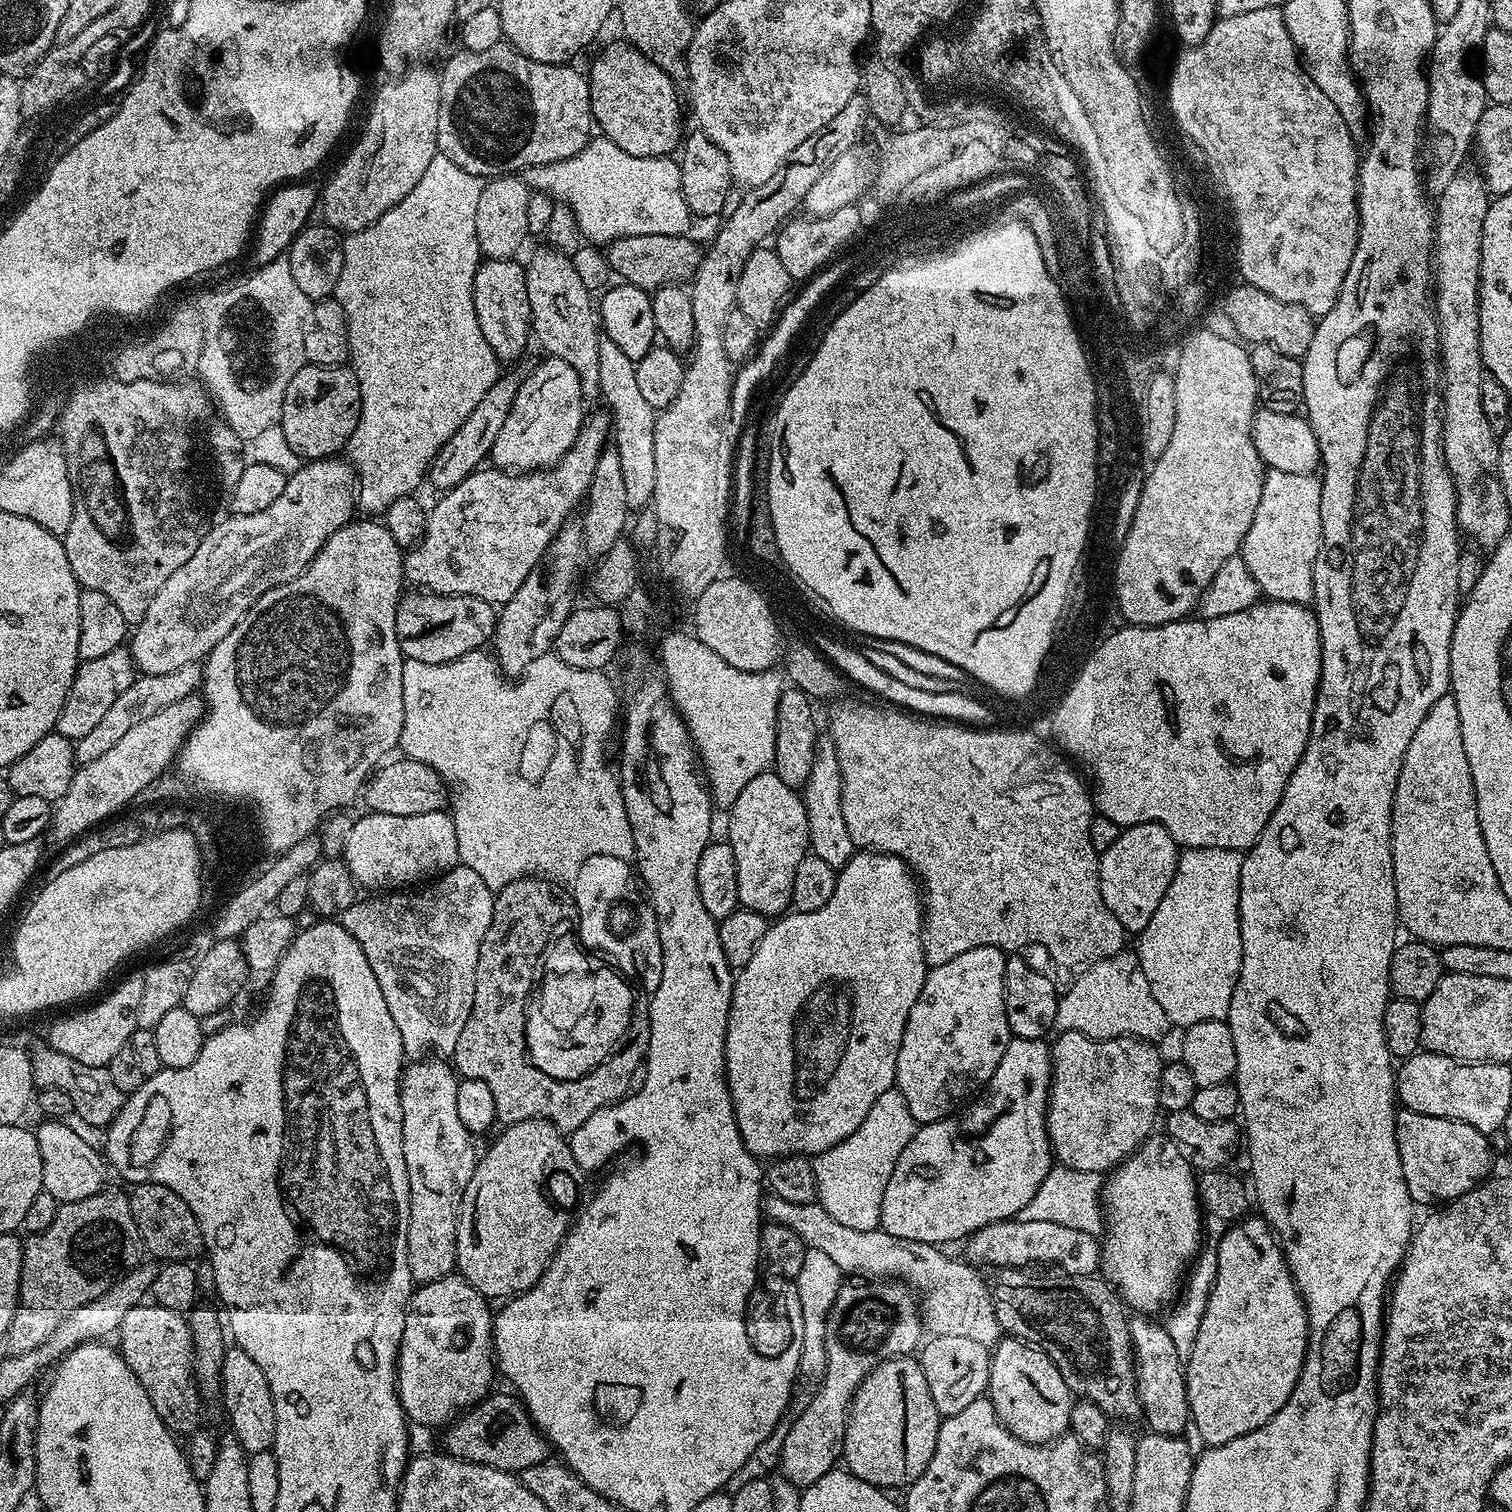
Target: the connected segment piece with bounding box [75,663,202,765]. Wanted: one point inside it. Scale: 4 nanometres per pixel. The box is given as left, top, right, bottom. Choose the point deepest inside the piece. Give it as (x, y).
(146, 695)

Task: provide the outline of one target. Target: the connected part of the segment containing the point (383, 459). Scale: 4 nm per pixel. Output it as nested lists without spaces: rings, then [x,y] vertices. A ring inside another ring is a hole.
[[[438,154],[430,162],[430,166],[426,166],[426,174],[422,174],[418,186],[414,186],[414,190],[410,190],[410,194],[406,194],[406,198],[402,198],[398,206],[386,210],[386,214],[382,214],[382,218],[378,218],[370,226],[343,237],[342,274],[338,278],[334,298],[346,314],[350,367],[358,378],[360,391],[360,417],[354,434],[348,439],[346,445],[346,459],[356,473],[359,507],[361,504],[368,512],[384,513],[391,504],[398,502],[398,498],[413,495],[417,491],[415,488],[420,483],[422,485],[425,483],[428,465],[432,463],[438,450],[454,434],[454,430],[458,430],[458,426],[462,426],[462,422],[470,418],[474,406],[482,402],[486,390],[494,386],[494,382],[501,374],[502,362],[496,357],[494,350],[490,350],[490,342],[482,338],[482,326],[478,326],[478,314],[474,310],[472,293],[474,274],[482,263],[482,253],[474,230],[477,195],[478,177],[470,174],[470,170],[462,170],[462,166],[454,166],[450,158]]]

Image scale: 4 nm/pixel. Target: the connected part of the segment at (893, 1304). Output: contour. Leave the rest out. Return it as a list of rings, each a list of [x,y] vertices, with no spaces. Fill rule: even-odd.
[[[852,1278],[841,1283],[840,1290],[836,1295],[836,1305],[832,1307],[826,1324],[826,1374],[822,1378],[822,1386],[818,1390],[818,1394],[814,1394],[814,1402],[810,1402],[810,1406],[806,1406],[806,1410],[802,1410],[802,1414],[791,1421],[793,1424],[789,1426],[788,1433],[785,1434],[784,1441],[780,1444],[779,1475],[785,1476],[795,1488],[803,1490],[814,1486],[814,1482],[818,1482],[818,1478],[822,1478],[822,1474],[833,1471],[837,1467],[838,1461],[844,1454],[844,1435],[848,1425],[848,1410],[852,1406],[852,1399],[856,1397],[857,1390],[864,1385],[864,1379],[878,1365],[884,1364],[887,1360],[893,1360],[896,1356],[912,1356],[921,1347],[922,1337],[920,1338],[920,1332],[922,1333],[921,1310],[918,1307],[917,1297],[914,1295],[913,1289],[899,1279]]]

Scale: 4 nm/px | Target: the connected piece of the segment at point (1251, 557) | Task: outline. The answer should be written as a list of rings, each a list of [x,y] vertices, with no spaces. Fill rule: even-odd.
[[[1269,471],[1264,478],[1262,498],[1258,502],[1258,510],[1254,514],[1254,522],[1250,522],[1250,530],[1246,530],[1244,543],[1240,545],[1239,555],[1244,557],[1245,566],[1261,593],[1269,600],[1294,602],[1305,606],[1313,603],[1314,562],[1318,558],[1320,539],[1322,538],[1322,490],[1320,480],[1312,474],[1294,474],[1293,472]]]

